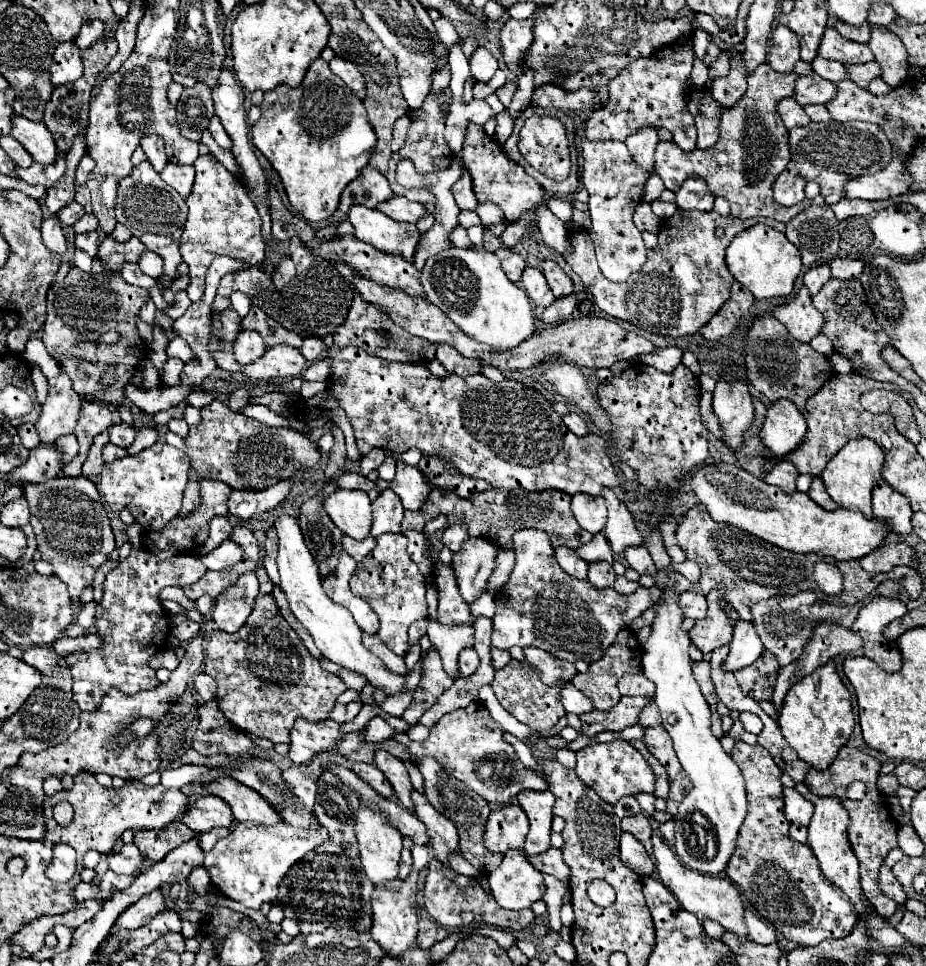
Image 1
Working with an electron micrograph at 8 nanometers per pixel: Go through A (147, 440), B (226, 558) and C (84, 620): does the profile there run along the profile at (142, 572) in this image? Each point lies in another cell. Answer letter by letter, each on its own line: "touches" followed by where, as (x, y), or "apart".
A: apart
B: touches (202, 562)
C: touches (94, 613)

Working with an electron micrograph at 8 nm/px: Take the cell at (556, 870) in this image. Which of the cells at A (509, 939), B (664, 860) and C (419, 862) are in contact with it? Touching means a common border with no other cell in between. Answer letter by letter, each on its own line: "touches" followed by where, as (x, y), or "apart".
A: apart
B: apart
C: apart

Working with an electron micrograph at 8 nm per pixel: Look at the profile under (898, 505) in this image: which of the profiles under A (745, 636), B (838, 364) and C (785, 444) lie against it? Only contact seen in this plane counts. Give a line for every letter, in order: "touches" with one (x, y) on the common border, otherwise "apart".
A: apart
B: apart
C: apart

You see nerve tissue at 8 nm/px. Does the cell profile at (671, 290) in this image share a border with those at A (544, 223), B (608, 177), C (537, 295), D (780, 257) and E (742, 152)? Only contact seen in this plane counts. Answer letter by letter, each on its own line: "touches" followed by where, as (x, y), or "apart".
A: touches (568, 242)
B: touches (601, 270)
C: apart
D: touches (739, 233)
E: touches (757, 218)

